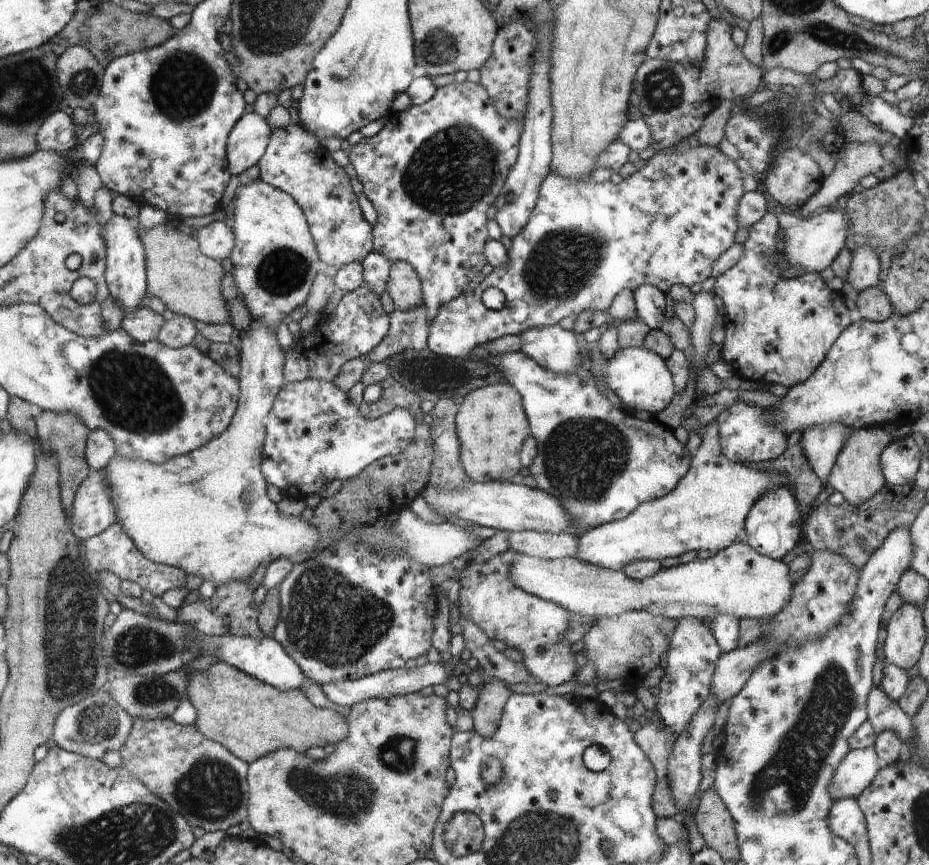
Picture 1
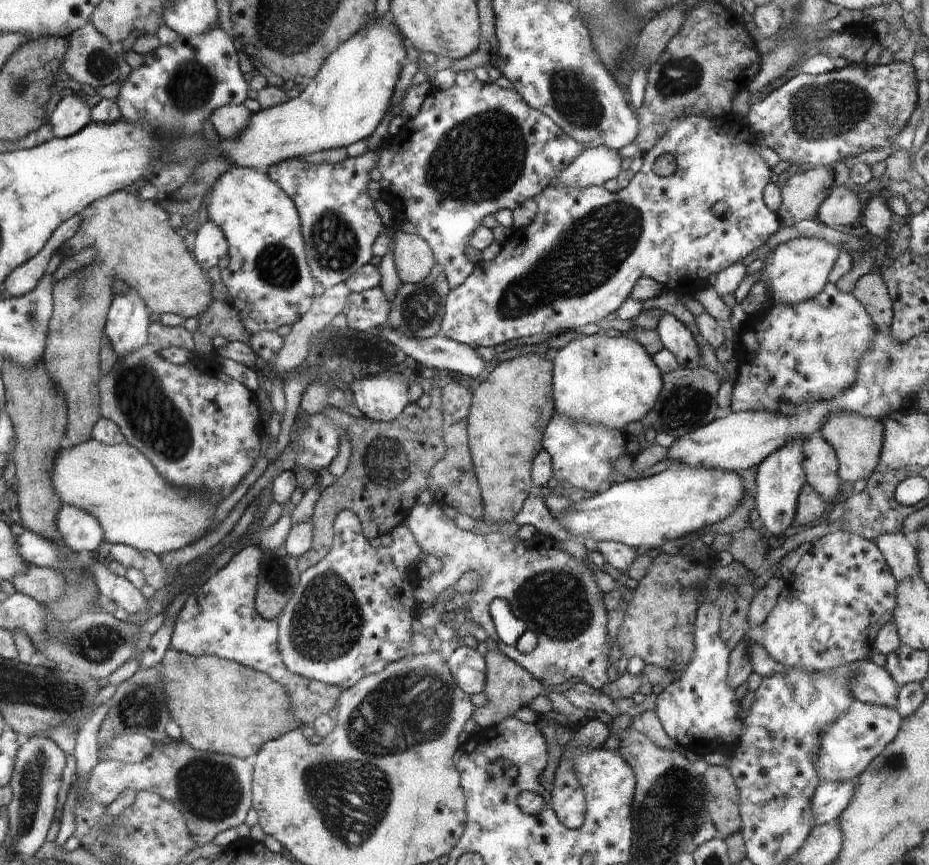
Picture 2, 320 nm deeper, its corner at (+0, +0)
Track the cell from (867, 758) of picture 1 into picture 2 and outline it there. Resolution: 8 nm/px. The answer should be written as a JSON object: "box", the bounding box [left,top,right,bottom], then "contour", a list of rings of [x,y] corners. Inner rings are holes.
{"box":[811,778,858,825],"contour":[[[858,778],[852,781],[820,781],[811,800],[816,825],[830,823],[839,818],[850,804]]]}

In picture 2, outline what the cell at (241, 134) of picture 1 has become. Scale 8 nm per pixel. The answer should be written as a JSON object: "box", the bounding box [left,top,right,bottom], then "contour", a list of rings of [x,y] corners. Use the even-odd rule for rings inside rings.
{"box":[209,105,252,139],"contour":[[[224,105],[210,113],[209,121],[222,139],[233,139],[249,124],[252,114],[244,105]]]}

